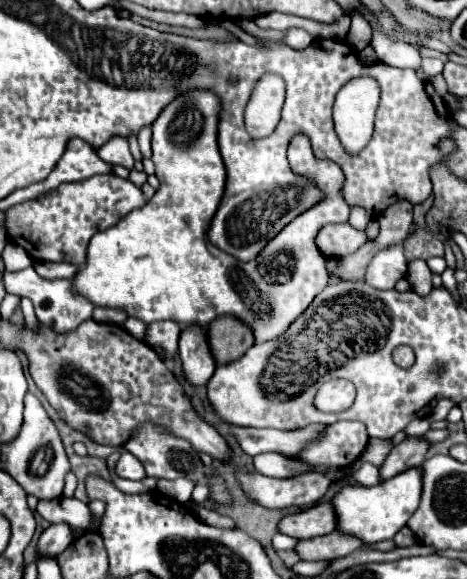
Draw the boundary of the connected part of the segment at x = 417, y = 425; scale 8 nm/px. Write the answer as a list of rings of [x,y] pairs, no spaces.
[[[414,419],[404,429],[407,436],[422,436],[430,430],[430,423],[426,419]]]

